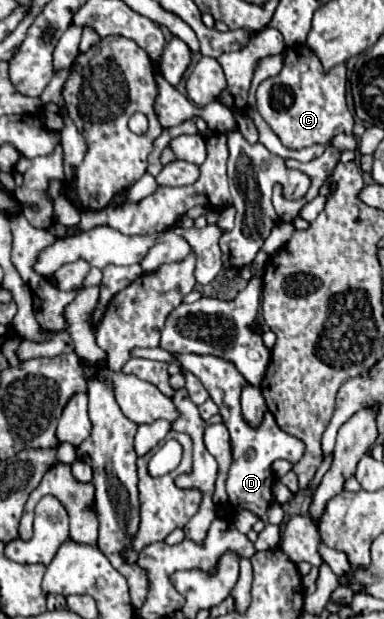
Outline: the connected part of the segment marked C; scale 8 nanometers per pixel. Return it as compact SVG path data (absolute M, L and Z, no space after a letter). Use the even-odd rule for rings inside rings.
M306 44L288 46L282 72L274 78L264 80L258 86L258 112L270 124L270 128L276 132L282 144L294 150L300 150L312 144L330 144L336 134L352 134L354 116L350 114L348 104L346 104L346 64L342 62L334 66L330 72L324 72L322 62Z

